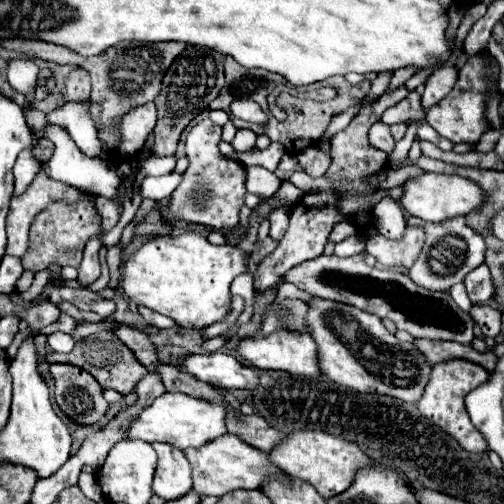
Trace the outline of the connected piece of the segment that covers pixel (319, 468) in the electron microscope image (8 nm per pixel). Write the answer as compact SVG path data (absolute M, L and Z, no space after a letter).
M298 430L286 436L272 452L270 460L280 466L288 476L300 478L316 488L322 498L332 498L350 488L352 478L360 468L372 466L372 458L350 440L320 432L320 430Z

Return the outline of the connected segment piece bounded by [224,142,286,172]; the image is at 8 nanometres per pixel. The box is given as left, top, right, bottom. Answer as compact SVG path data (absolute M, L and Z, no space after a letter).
M272 142L264 150L254 150L254 152L244 152L244 154L232 154L232 156L224 156L224 158L240 162L244 166L264 166L266 170L274 172L278 168L278 162L284 156L284 152L286 150L284 150L284 146L280 142Z

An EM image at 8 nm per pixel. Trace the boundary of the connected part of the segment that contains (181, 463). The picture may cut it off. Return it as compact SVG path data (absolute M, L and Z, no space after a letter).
M152 444L158 454L158 466L154 472L152 490L164 500L176 500L192 490L192 470L184 456L184 450L172 448L172 444Z

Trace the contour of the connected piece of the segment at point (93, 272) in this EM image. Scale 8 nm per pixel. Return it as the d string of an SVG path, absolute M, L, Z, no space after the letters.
M100 236L88 240L86 250L84 250L84 260L82 260L80 268L78 268L78 272L80 272L78 282L84 284L84 286L92 284L92 282L98 280L98 276L100 276L100 258L98 258L98 250L100 250Z

